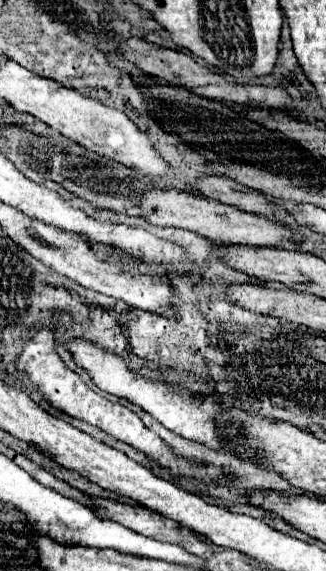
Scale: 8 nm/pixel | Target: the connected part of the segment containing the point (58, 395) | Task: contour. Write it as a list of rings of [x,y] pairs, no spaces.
[[[40,329],[34,339],[30,343],[26,343],[18,363],[16,363],[18,369],[24,369],[24,373],[30,377],[32,383],[38,385],[38,391],[50,401],[52,407],[56,407],[58,411],[64,411],[68,413],[70,417],[76,417],[76,419],[82,419],[98,429],[102,429],[104,433],[108,435],[114,435],[116,439],[132,445],[134,449],[146,453],[148,457],[156,459],[162,467],[170,469],[172,473],[176,475],[192,475],[196,477],[198,481],[204,481],[204,483],[210,483],[210,481],[218,481],[218,483],[224,483],[228,481],[230,477],[224,477],[220,469],[216,469],[214,465],[200,465],[196,461],[186,461],[186,459],[180,459],[172,453],[172,449],[168,449],[168,445],[150,429],[144,427],[144,423],[140,421],[138,415],[134,415],[128,407],[120,405],[120,403],[112,403],[108,401],[106,397],[94,393],[74,371],[66,369],[66,365],[60,361],[58,353],[56,353],[56,341],[54,341],[54,333],[50,329]]]

